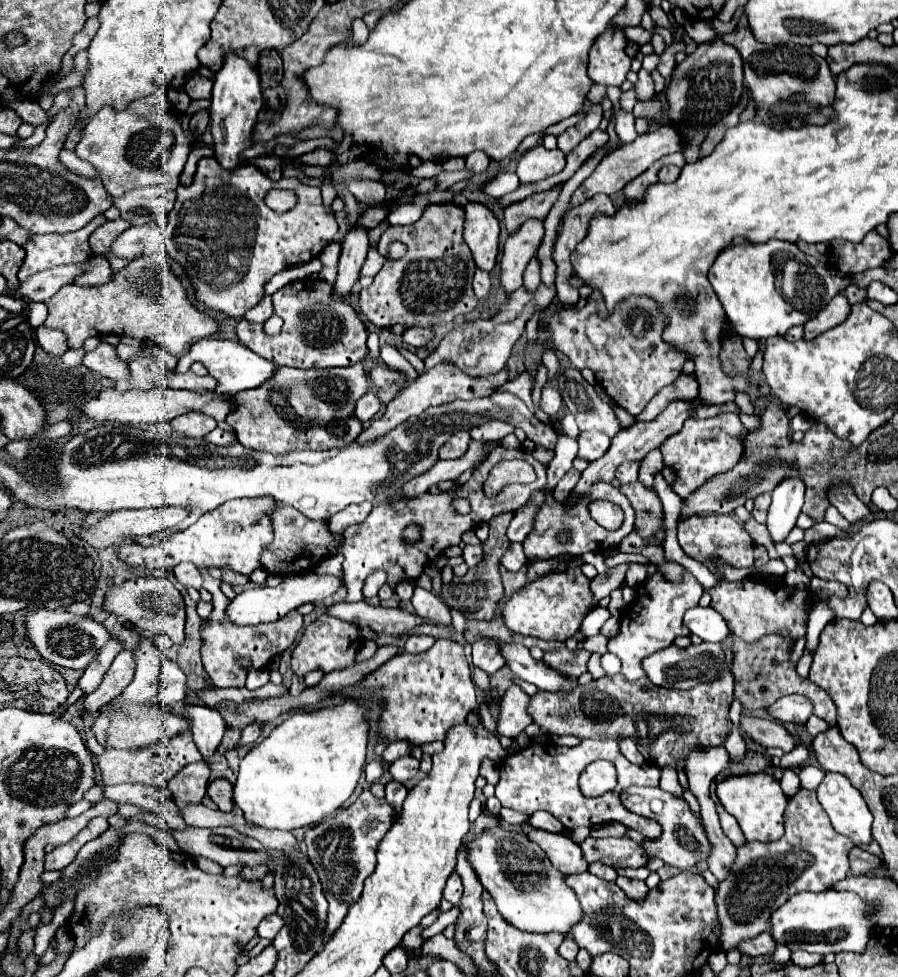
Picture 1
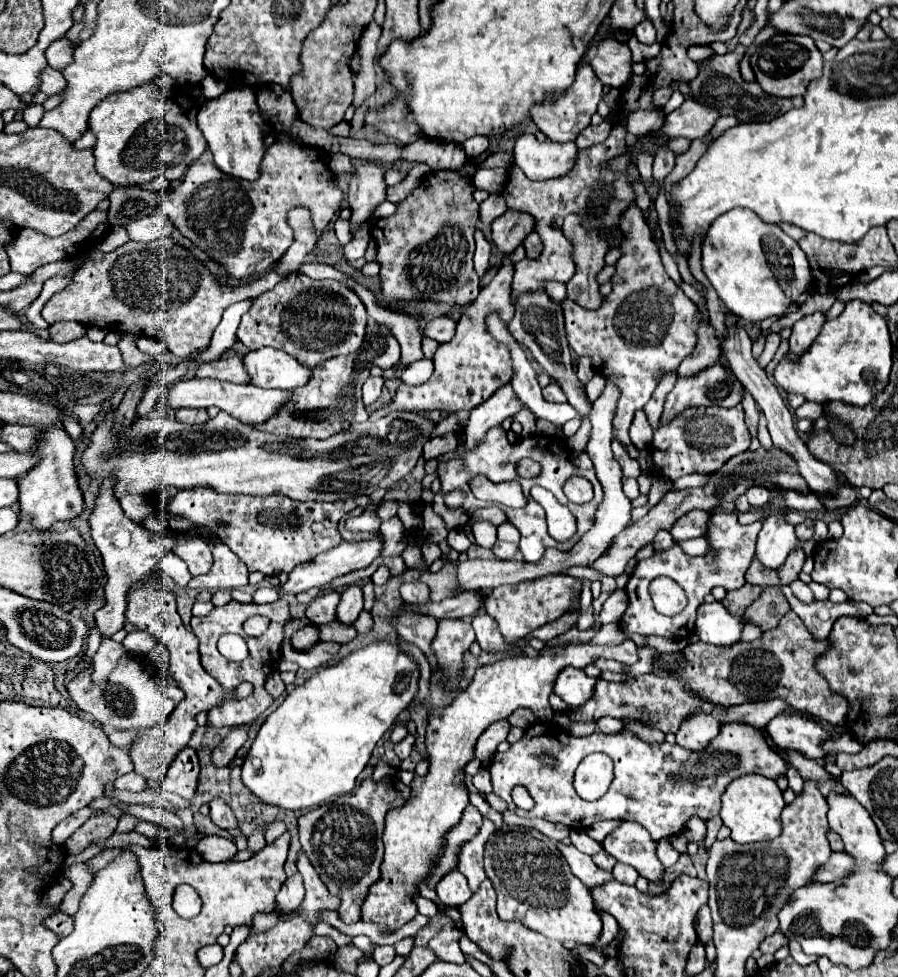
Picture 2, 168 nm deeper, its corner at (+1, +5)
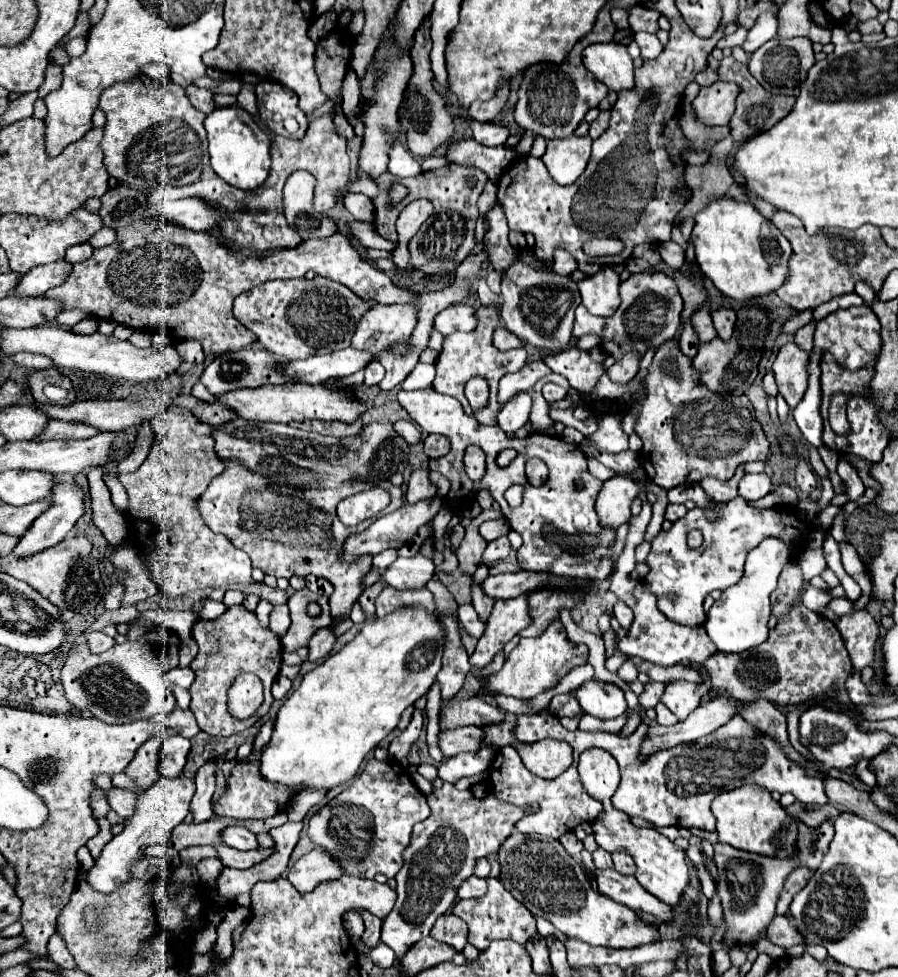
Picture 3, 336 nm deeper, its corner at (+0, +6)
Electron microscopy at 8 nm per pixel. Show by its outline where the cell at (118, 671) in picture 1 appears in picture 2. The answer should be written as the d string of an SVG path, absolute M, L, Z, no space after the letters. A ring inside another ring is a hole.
M103 638L97 654L93 656L93 680L95 682L105 680L115 670L115 664L119 664L119 660L125 654L129 654L129 650L123 644Z

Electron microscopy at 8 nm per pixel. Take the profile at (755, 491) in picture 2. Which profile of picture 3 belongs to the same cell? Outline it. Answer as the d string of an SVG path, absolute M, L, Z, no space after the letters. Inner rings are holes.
M758 473L758 475L744 475L738 483L738 495L744 497L746 501L758 501L764 495L768 495L772 491L772 481L766 473Z

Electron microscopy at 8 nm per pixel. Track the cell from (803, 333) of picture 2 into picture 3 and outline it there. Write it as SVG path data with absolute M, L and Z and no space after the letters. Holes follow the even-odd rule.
M788 341L774 359L772 371L778 385L778 393L786 399L788 407L794 409L808 387L808 353L804 353L794 341Z

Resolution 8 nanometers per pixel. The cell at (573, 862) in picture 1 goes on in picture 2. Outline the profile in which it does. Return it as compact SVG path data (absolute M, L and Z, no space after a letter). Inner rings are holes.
M557 842L557 848L559 848L559 852L563 854L563 858L567 860L571 872L573 872L583 884L587 884L589 888L599 886L599 884L605 884L607 880L613 878L609 872L603 872L601 868L597 868L595 862L591 860L591 856L579 852L573 844Z

